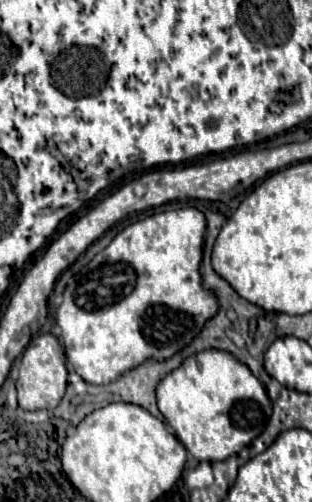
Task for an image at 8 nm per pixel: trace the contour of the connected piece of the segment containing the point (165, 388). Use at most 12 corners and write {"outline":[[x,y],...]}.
{"outline":[[226,350],[188,356],[156,404],[198,462],[258,438],[272,402]]}

